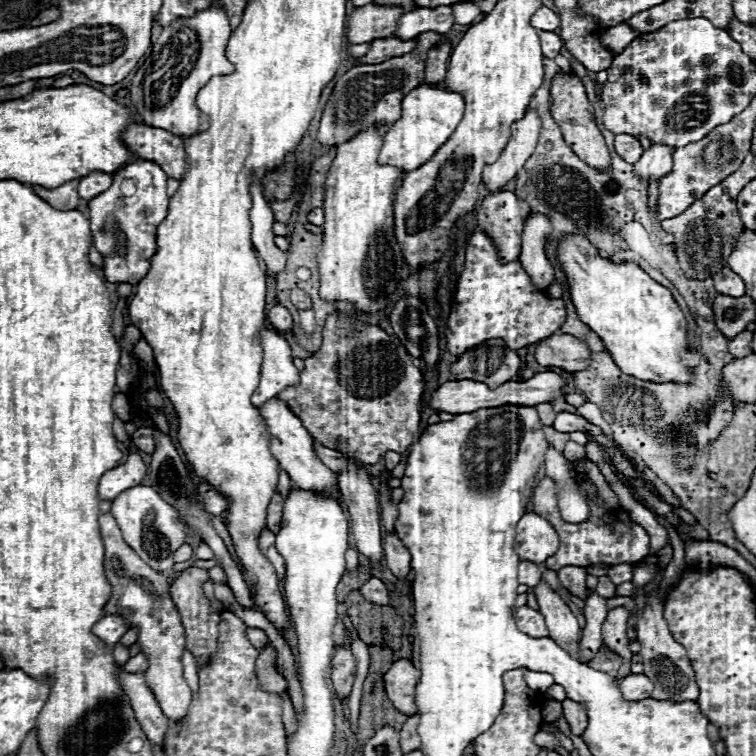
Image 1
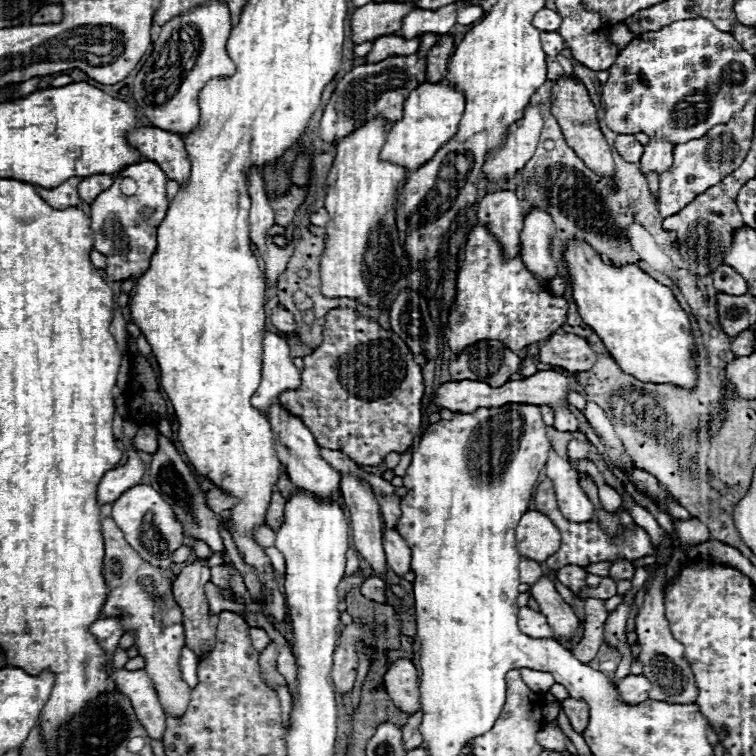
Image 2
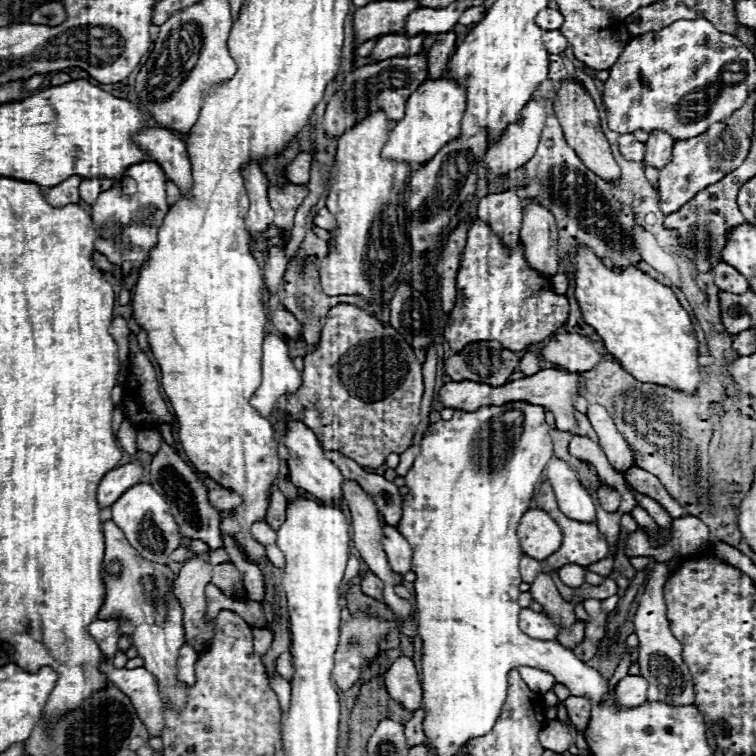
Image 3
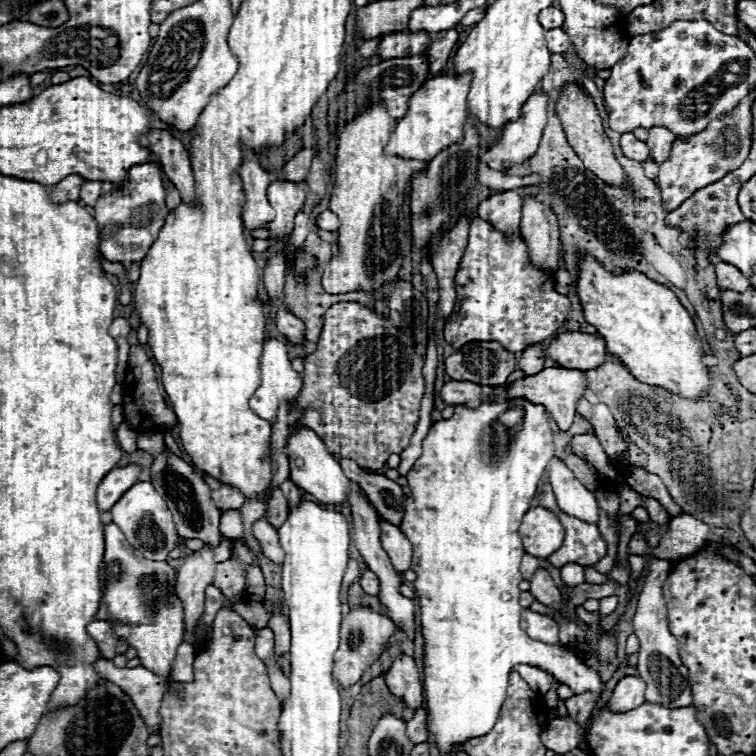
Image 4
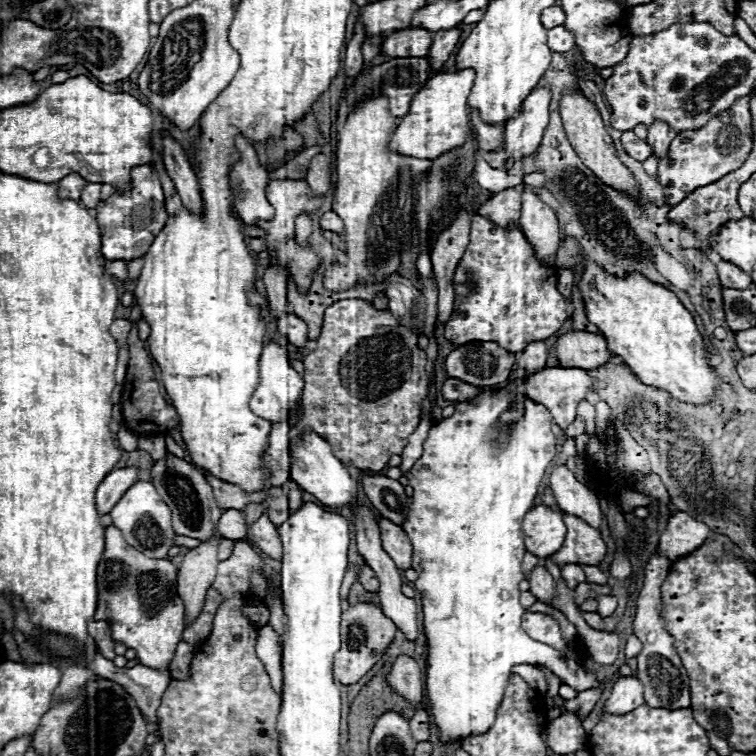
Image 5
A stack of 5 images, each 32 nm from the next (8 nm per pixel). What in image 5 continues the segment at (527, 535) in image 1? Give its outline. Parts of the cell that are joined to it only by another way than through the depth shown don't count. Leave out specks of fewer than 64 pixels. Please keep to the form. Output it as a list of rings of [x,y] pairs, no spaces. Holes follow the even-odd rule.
[[[550,506],[532,508],[522,524],[526,550],[536,554],[538,558],[548,558],[550,554],[558,552],[566,536],[562,516],[564,512],[558,508]]]

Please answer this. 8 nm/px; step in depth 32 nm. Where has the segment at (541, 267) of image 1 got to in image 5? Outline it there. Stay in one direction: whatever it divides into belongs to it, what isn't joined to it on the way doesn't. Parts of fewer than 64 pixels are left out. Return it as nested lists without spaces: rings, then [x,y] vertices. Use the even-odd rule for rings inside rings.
[[[524,186],[522,190],[522,210],[520,210],[520,228],[524,230],[528,242],[534,248],[534,254],[542,258],[548,266],[556,262],[556,250],[560,242],[560,226],[556,232],[556,214],[544,204],[532,186]]]

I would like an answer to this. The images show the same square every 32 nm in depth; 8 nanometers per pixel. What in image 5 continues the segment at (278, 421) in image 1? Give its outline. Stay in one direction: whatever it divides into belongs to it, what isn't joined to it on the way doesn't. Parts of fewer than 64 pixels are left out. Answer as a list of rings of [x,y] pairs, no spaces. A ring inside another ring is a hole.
[[[306,432],[294,444],[292,450],[294,452],[292,452],[292,472],[290,472],[290,480],[294,480],[306,492],[314,494],[322,504],[326,504],[330,508],[344,508],[344,506],[352,506],[352,502],[360,496],[358,480],[354,480],[348,474],[348,470],[334,456],[332,446],[324,438],[320,438],[314,432]]]

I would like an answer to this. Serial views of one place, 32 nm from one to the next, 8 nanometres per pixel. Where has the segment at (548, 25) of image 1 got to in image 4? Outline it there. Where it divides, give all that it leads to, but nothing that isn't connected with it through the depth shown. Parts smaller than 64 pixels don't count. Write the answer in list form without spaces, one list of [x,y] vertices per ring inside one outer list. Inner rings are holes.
[[[550,6],[550,8],[546,8],[546,10],[540,12],[538,20],[540,20],[542,28],[550,30],[550,28],[554,28],[554,26],[562,26],[562,24],[564,24],[564,14],[562,14],[560,8],[552,8],[552,6]]]

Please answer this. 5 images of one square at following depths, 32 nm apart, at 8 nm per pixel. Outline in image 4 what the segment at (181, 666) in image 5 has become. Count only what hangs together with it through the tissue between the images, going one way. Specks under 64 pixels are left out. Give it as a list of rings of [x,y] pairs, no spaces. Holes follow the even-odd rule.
[[[182,642],[178,646],[178,654],[172,664],[172,678],[176,682],[190,682],[192,680],[192,662],[196,656],[196,648],[188,642]]]

